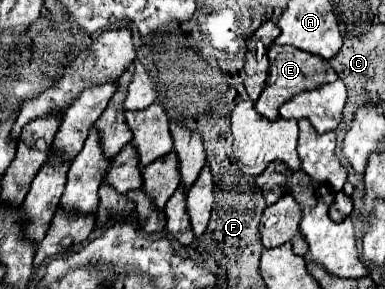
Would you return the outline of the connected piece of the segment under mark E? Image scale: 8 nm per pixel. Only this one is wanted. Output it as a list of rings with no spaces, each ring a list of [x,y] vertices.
[[[272,45],[268,49],[268,59],[270,59],[270,75],[268,75],[266,87],[260,93],[260,99],[254,103],[254,107],[260,115],[264,115],[266,119],[272,119],[272,121],[278,117],[280,105],[286,103],[288,99],[292,99],[294,95],[298,95],[302,91],[318,89],[320,85],[326,85],[326,83],[332,83],[338,79],[338,75],[332,71],[328,61],[324,61],[318,55],[306,53],[302,49],[290,47],[290,45]]]

